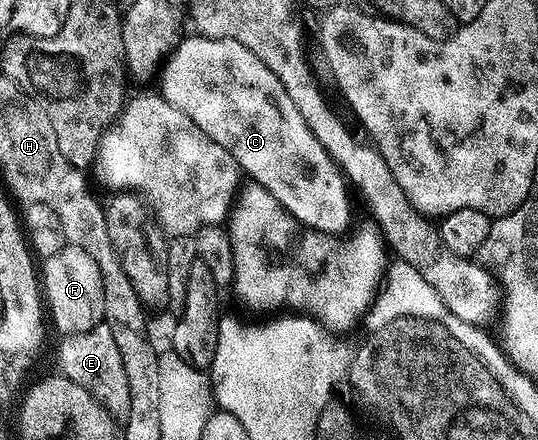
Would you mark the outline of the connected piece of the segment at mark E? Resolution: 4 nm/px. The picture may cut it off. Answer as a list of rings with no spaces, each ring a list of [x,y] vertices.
[[[101,322],[86,333],[67,335],[58,348],[58,364],[61,375],[67,376],[76,386],[84,386],[95,397],[115,422],[125,422],[130,409],[128,378],[124,375],[124,362],[120,362],[120,350],[112,338],[112,330]]]

